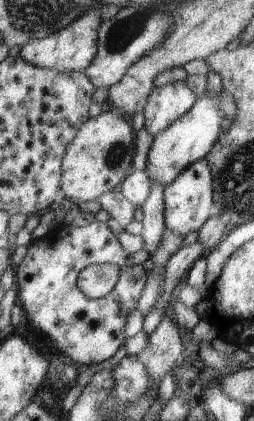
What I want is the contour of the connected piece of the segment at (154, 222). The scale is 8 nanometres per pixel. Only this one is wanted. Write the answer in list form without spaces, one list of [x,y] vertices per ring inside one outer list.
[[[159,182],[151,183],[151,194],[147,199],[147,202],[142,206],[143,212],[143,248],[151,254],[151,257],[161,240],[163,240],[163,234],[166,229],[166,218],[165,218],[165,189],[166,186],[159,184]]]

